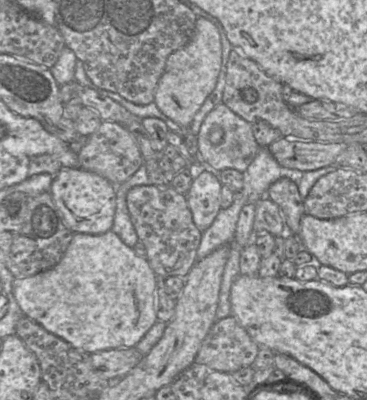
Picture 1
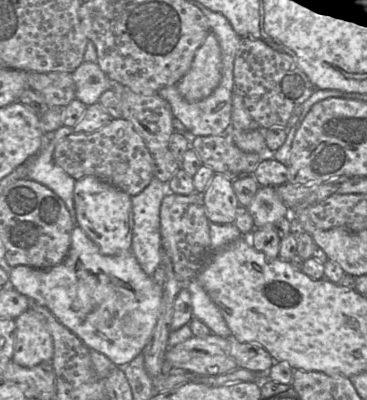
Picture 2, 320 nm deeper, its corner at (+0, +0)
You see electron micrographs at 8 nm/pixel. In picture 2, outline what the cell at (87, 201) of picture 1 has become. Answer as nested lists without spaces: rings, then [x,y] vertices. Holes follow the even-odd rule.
[[[86,176],[75,182],[74,206],[77,225],[103,254],[117,255],[131,250],[133,211],[130,195],[95,176]]]

